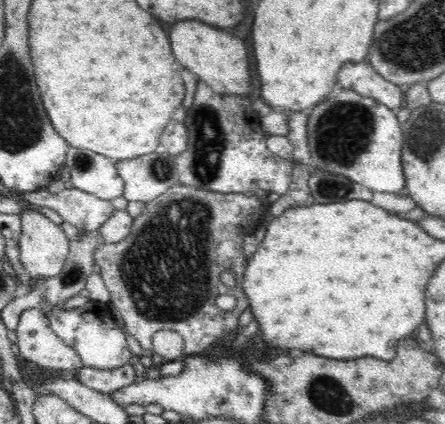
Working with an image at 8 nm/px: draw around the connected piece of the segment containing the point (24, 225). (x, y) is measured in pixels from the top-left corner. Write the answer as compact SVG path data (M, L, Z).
M24 211L21 215L21 238L19 238L19 261L25 267L25 273L31 277L31 288L36 288L39 276L51 278L64 270L65 258L69 254L69 238L61 227L39 212Z

